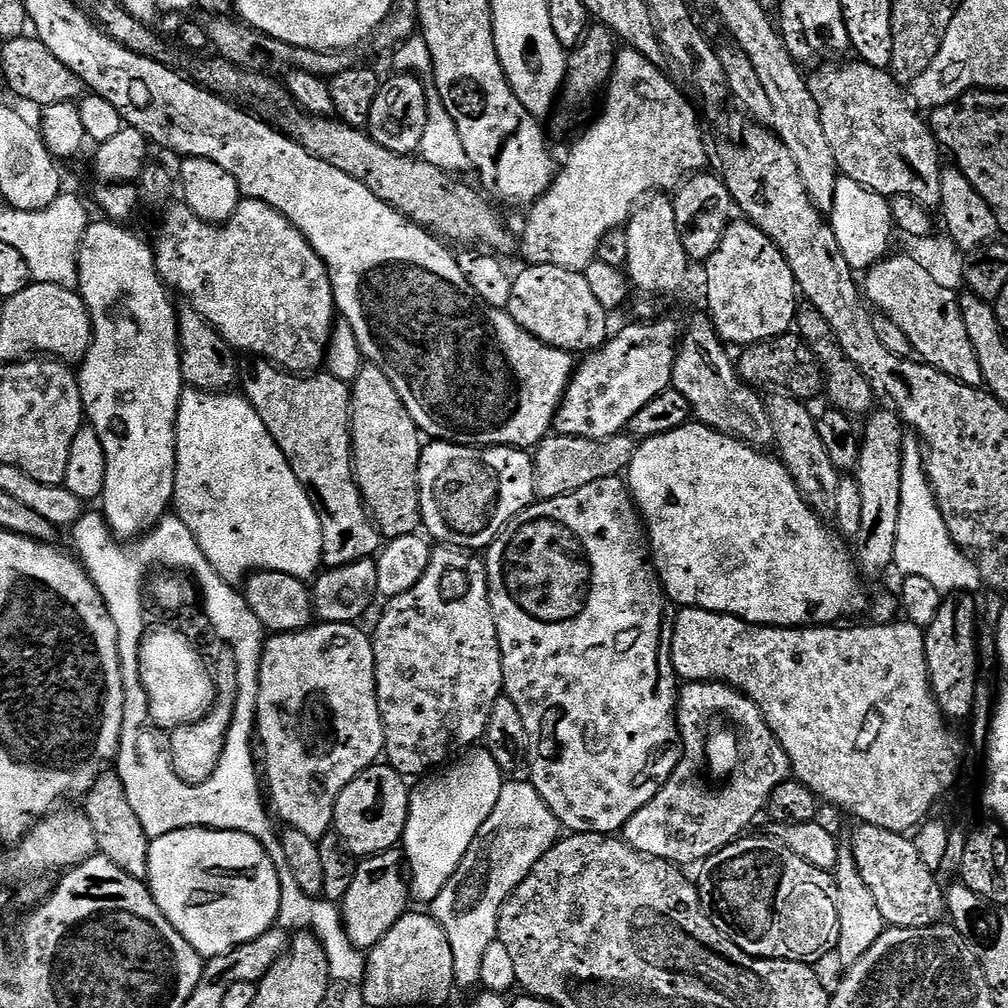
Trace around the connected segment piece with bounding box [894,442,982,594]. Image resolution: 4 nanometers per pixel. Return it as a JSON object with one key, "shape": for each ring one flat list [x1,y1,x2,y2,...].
{"shape":[[908,442,904,446,902,510,898,510,898,542,894,568,904,576,926,578,934,586,938,586,941,594,975,593,976,587,979,589,982,584,976,563,964,549,956,545,946,526,940,503,936,501,932,485,928,483,928,473,924,471,919,443]]}

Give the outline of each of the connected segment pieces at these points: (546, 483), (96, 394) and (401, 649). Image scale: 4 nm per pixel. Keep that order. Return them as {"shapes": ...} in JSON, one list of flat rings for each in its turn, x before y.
{"shapes":[[[559,434,545,436,536,445,532,456,537,497,540,500,553,500,574,490,582,490,582,486,590,486,590,482,598,482,598,478,610,478,627,473,636,453,636,446,637,441,628,434,601,440]],[[107,218,89,223,85,230,85,236,80,242,77,254,77,270,80,275,79,294,86,302,88,313,92,319,92,341,90,350,84,355,84,359,78,364,78,379,80,381,80,393,86,413,87,423,102,438,102,450,106,450,106,486,102,497,102,511,105,520,108,521,112,535,121,541,128,542,133,538,139,538,145,532,157,524,160,519,173,507,176,494,176,415,180,405,180,395,186,387,180,369,180,331,176,325,178,319,177,305,172,305,169,289,156,273,156,253,153,245,148,244,140,236,134,233,120,222,113,222]],[[440,546,433,551,430,562,426,566,426,574,418,578,418,582,410,590,391,597,376,624,376,632,371,633,372,649,374,650,374,662,376,663,376,697,378,698,378,710,382,714,382,726,384,727,384,756,386,763,405,778,423,777,433,770,449,763,457,754,471,749,477,742,483,741,486,722,490,718,490,706,502,695,504,690,504,671,502,670,502,658,500,657,500,643,498,642,498,630,494,626,494,614,488,597,488,565,479,555,468,550]]]}

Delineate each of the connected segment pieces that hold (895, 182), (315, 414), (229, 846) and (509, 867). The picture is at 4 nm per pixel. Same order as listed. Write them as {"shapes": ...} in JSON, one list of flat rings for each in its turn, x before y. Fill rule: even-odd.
{"shapes":[[[844,62,821,63,815,69,817,72,807,77,814,102,818,102,818,114,822,118,826,142,830,142,830,150,834,150,839,175,849,176,854,182,874,190,879,196,909,196,923,208,939,209,942,194,942,149,932,133,929,121,919,116,921,113,914,107,905,89,904,92,900,89,903,88,901,81,889,69,875,68,863,62,840,63]],[[263,358,245,361,238,368,239,391,258,410,258,418,270,430,270,438,286,454,294,478,302,482,315,503,322,522,323,567,344,567,375,557,382,547,382,537,364,506,352,472,351,387,329,374,285,372]],[[183,828,174,830,170,834,162,834,155,837,148,845,148,878,147,886,152,891,152,897,156,905,166,914,166,918,194,946,194,950,201,958,211,958,218,954,226,954,234,950,234,946,250,942,262,934,266,934,277,923,280,914,280,895,278,894,278,870,274,870,274,862,270,862,270,854,257,840,250,838,245,832,218,832,215,828]],[[509,779,498,794,498,806,490,810,490,818,482,822,482,830,470,842,466,858,454,870,454,878,442,886,442,894,430,905,431,916,441,924,454,954,455,987,472,988,480,984,482,957,490,942,498,938,500,911,511,898,512,891,534,870,538,858,561,839,562,825,546,806,542,794,527,779]]]}

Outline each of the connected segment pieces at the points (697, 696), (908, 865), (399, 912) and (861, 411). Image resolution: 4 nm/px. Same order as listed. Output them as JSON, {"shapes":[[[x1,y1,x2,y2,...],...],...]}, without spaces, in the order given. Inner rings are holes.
{"shapes":[[[720,681,690,682,679,691,677,731,681,749,678,768,660,788,659,793,630,818,630,822,622,830,622,838,632,848,656,860,677,866,694,866,745,833,743,831,767,807,767,800,774,788,791,777,791,764,789,756,765,723,756,705,744,693],[698,772,710,772,718,778,730,776,730,781,724,783,719,792,711,792,697,776]],[[859,825,850,847,855,864,887,925,896,928,920,928,939,923,947,913,947,899,933,869,925,866,916,844,905,834,882,827]],[[399,851,383,852,377,856,365,856,357,863,354,870,354,882,350,882,350,890,346,890,346,898,342,901,340,917,344,920,344,929,350,942,361,950,371,950,380,939,410,908,410,884,402,867,402,856]],[[807,302,801,303,796,309,795,331,801,340,808,345,808,349,816,355,816,361,824,370,824,392,833,409,844,412,851,418,867,417,873,411,874,405,877,403,878,397,872,393,870,382,866,382,866,378,862,374,862,370,858,370,858,366,854,366,854,362,850,362,850,358,846,358,846,350,842,350,842,346,836,341,834,330,830,326,830,322,826,322,826,318,822,315,818,306]]]}

